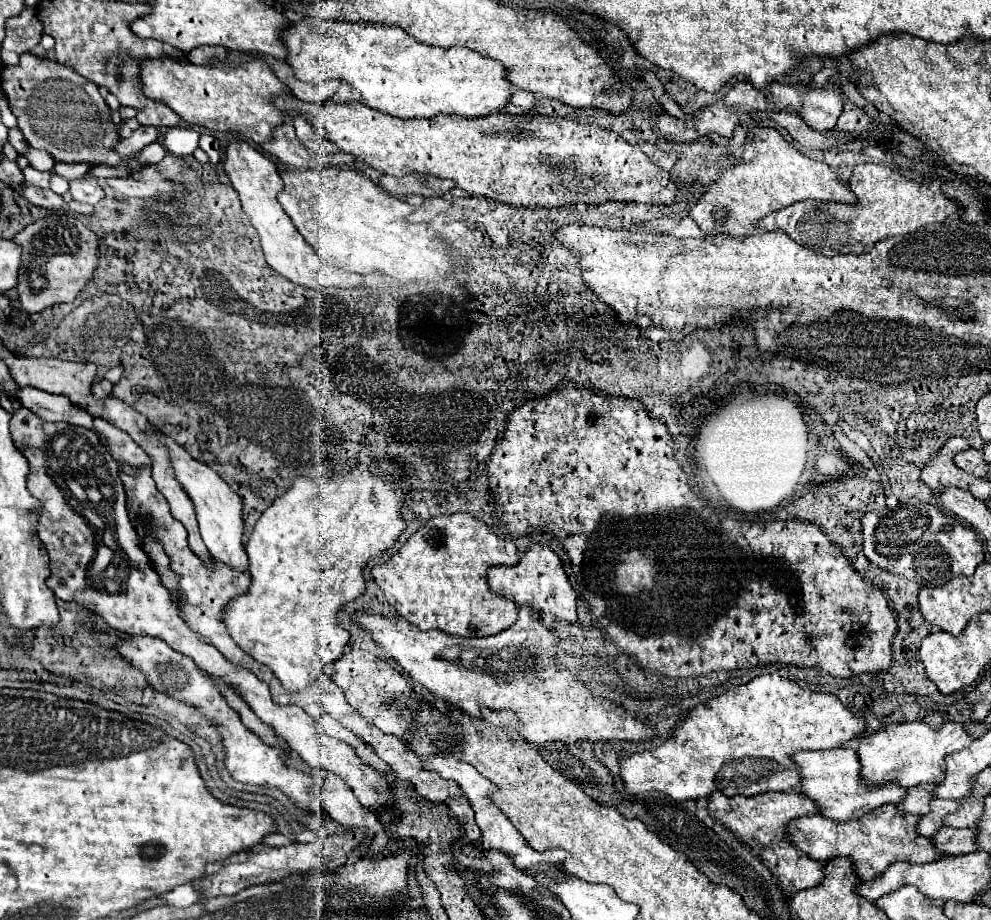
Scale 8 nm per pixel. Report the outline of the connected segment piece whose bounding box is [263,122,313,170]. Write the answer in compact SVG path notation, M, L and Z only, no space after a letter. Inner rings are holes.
M291 122L279 126L273 132L273 140L263 144L263 150L299 170L307 170L313 164L313 152L297 138Z

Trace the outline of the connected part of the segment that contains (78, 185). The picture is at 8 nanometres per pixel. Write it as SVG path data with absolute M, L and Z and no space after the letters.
M85 174L83 178L77 178L77 180L69 182L69 184L71 184L71 190L69 192L71 192L73 200L77 200L77 202L95 206L97 202L101 202L105 198L103 190L97 186L97 182L89 174Z

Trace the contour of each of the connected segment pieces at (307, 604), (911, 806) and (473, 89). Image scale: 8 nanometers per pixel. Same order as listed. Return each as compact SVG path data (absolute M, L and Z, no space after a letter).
M369 446L361 448L353 470L339 478L331 476L325 480L322 474L295 478L287 492L275 498L261 514L249 538L251 588L247 594L229 602L223 618L233 640L257 662L269 666L289 692L305 690L321 672L333 680L335 660L349 654L350 647L345 644L351 638L351 634L339 626L337 612L347 602L365 594L363 568L371 556L379 556L393 546L391 528L405 528L401 508L405 504L409 478L403 476L401 466L393 460L381 460L377 468L369 468L367 448Z
M923 784L909 788L905 800L897 804L897 808L909 812L909 814L927 814L931 810L931 800L935 798L935 784Z
M303 18L293 22L287 28L285 46L289 50L287 62L295 70L295 76L303 82L319 82L327 78L345 80L353 86L365 104L371 108L393 114L399 118L429 118L435 114L455 114L463 118L481 118L495 112L501 112L510 102L511 94L517 88L507 78L507 68L497 62L479 56L469 48L437 48L425 46L407 36L401 28L385 26L385 24L365 24L365 22L337 22L337 20L317 20L317 18Z

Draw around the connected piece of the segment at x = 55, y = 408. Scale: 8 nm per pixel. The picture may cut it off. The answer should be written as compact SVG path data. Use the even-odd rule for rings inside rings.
M21 388L17 398L25 406L29 406L29 410L33 410L45 420L63 420L63 422L85 426L97 432L93 428L93 416L87 410L73 404L67 396L53 396L53 394L35 390L35 388Z

